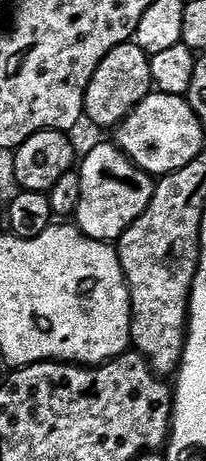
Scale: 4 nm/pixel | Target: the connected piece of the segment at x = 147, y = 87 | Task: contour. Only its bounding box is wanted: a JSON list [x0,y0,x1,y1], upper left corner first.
[83,39,152,125]

